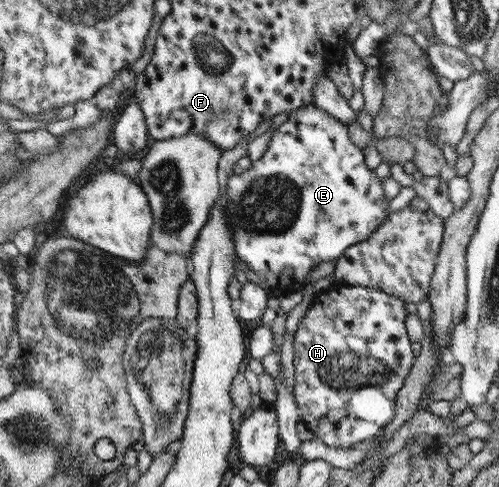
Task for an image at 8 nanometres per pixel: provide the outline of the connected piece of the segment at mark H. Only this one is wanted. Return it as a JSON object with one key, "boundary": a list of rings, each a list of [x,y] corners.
{"boundary":[[[348,285],[342,289],[328,289],[319,293],[313,299],[308,311],[304,313],[298,329],[294,333],[294,371],[295,385],[293,396],[300,412],[300,420],[314,433],[314,438],[320,440],[324,445],[336,448],[348,448],[352,444],[366,442],[378,437],[378,435],[389,426],[396,417],[396,391],[401,391],[405,385],[405,379],[409,377],[410,370],[414,365],[414,351],[410,347],[412,340],[408,339],[408,329],[406,328],[406,317],[408,313],[405,309],[404,299],[394,297],[377,288]]]}

